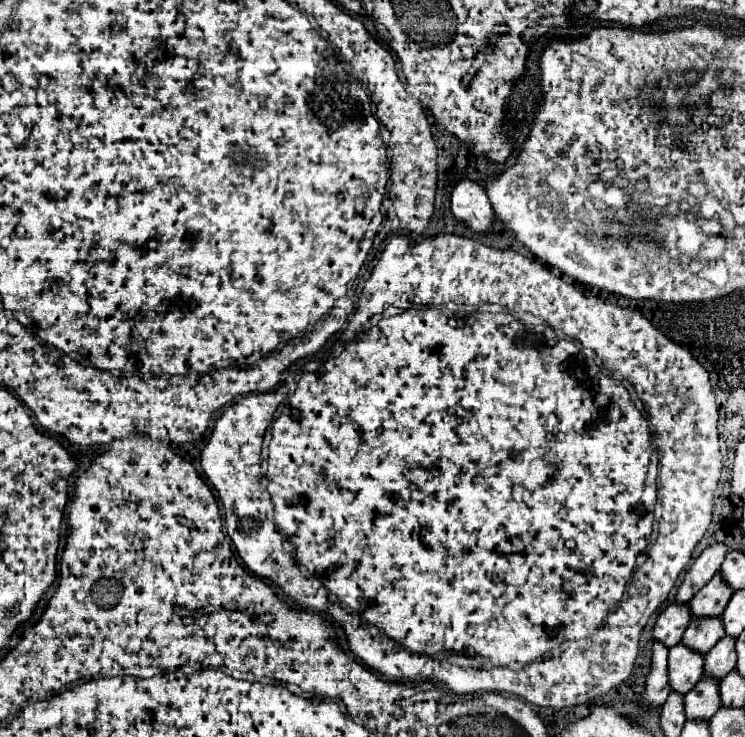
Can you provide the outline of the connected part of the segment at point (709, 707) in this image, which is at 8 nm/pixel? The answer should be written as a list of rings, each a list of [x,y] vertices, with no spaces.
[[[712,676],[700,678],[698,684],[684,696],[686,718],[712,718],[720,706],[718,680]]]

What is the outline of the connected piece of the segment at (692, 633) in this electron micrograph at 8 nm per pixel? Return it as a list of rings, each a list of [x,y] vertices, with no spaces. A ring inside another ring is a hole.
[[[722,616],[718,618],[692,618],[682,642],[686,646],[690,646],[692,650],[698,650],[702,654],[706,654],[714,642],[718,642],[718,638],[724,636],[724,622]]]

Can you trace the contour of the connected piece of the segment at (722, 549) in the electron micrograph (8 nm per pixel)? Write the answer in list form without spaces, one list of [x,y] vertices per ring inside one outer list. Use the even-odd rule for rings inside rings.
[[[714,542],[710,544],[698,558],[696,562],[692,564],[692,568],[688,570],[682,586],[678,588],[678,594],[676,594],[676,602],[688,602],[722,566],[724,558],[728,554],[728,546],[722,544],[722,542]]]

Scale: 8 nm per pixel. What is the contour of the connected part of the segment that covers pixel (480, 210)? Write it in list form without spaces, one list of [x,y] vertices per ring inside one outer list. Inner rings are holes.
[[[464,178],[450,196],[450,210],[458,222],[464,222],[474,232],[492,228],[492,206],[480,184]]]

